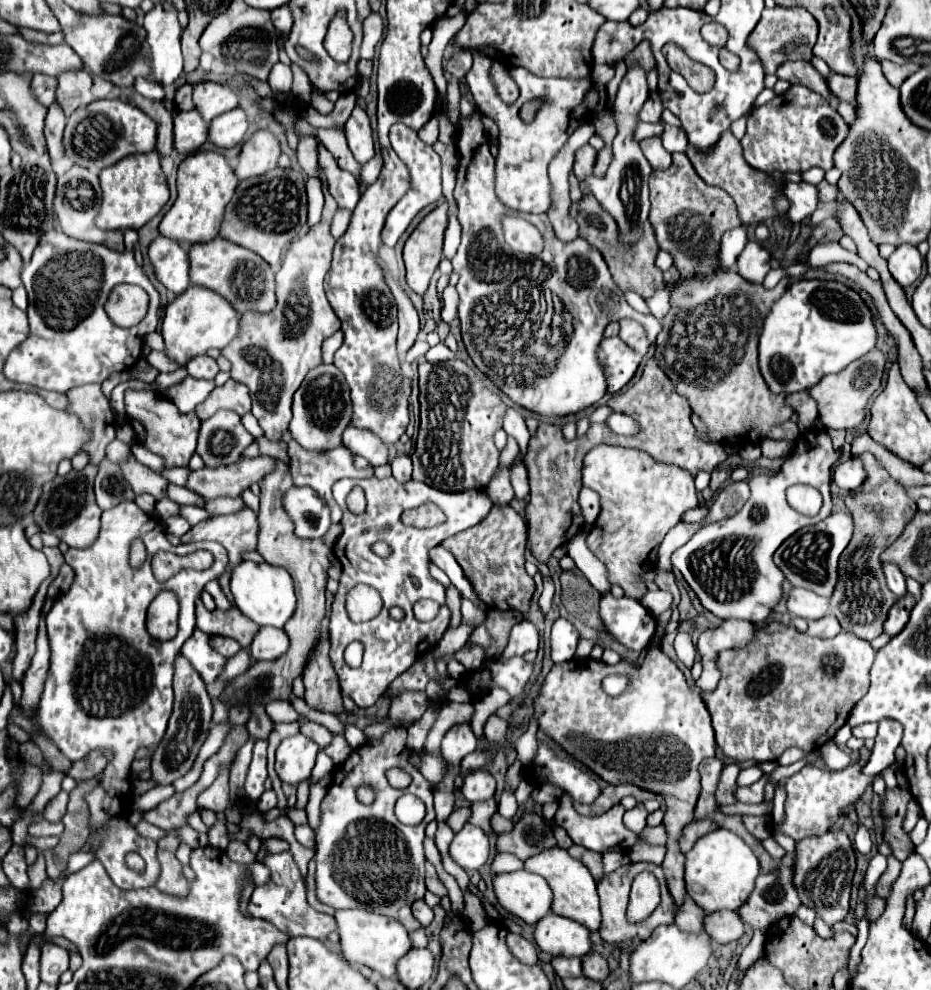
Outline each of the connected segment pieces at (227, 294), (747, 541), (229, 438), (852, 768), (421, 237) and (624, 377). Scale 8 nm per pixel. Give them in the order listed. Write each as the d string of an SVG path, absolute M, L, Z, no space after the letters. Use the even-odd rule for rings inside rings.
M216 236L210 242L192 244L188 250L190 258L190 282L194 286L208 288L222 298L226 298L238 314L248 310L252 312L270 312L276 306L274 294L274 272L272 268L252 250L246 250L234 242L228 242Z
M810 428L802 432L794 442L792 456L786 458L776 474L758 474L748 480L752 494L736 516L702 528L688 544L672 554L672 568L682 572L684 580L694 588L706 610L722 620L742 618L754 624L762 624L768 618L772 608L782 598L784 582L784 574L774 564L772 556L778 546L796 530L808 524L818 524L832 512L830 474L836 460L838 452L832 448L832 440L826 430ZM792 484L808 484L822 492L824 504L820 514L808 518L788 506L784 492Z
M218 410L200 426L198 448L206 466L220 466L228 462L238 462L242 450L250 446L254 438L242 426L240 416L232 410Z
M858 760L858 764L850 764L848 768L838 770L838 772L828 772L818 766L806 766L798 774L790 776L786 782L788 798L786 798L786 808L784 808L784 822L776 828L782 834L794 838L796 842L808 836L820 836L820 834L826 834L834 826L834 822L840 818L842 810L848 804L854 804L862 796L866 786L872 784L874 792L882 796L882 792L886 790L882 774L878 776L860 774L864 764L866 760Z
M448 202L436 206L414 228L404 244L404 264L408 286L416 294L424 294L438 262L442 258L444 230L448 226Z
M618 336L616 338L604 338L598 346L598 362L604 368L608 392L616 394L620 392L634 376L638 364L640 364L640 354L634 354L630 346L626 346Z

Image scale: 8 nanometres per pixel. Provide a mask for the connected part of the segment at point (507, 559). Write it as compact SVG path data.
M494 506L482 522L446 538L442 546L454 554L474 592L488 608L518 610L526 614L534 594L534 580L526 574L524 568L526 520L514 508Z

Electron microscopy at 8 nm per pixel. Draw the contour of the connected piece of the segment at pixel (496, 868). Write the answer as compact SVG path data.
M497 853L492 864L491 871L493 874L502 874L502 872L516 872L522 870L524 862L513 854Z

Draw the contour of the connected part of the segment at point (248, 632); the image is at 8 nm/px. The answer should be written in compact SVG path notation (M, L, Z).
M199 597L196 600L196 626L208 634L218 634L218 636L228 636L234 638L236 642L240 642L242 648L246 648L254 634L258 632L260 626L256 626L254 622L250 622L238 608L232 610L214 610L214 612L206 612L204 604Z

